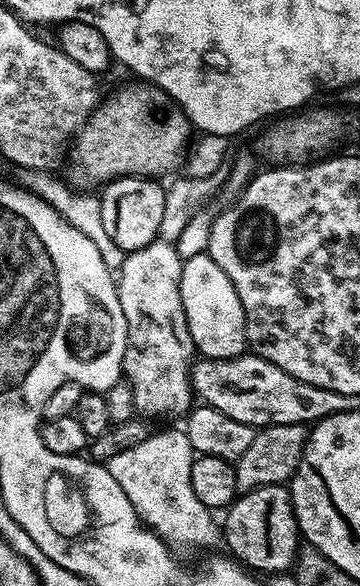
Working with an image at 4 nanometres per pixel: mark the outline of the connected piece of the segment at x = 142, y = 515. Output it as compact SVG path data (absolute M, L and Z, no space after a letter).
M179 428L167 429L164 433L152 432L143 442L137 443L135 447L130 447L129 450L121 451L120 454L113 455L106 461L109 475L113 475L113 479L117 479L117 487L121 487L121 491L125 491L129 503L133 503L140 522L146 528L152 529L171 547L192 545L195 549L207 549L210 545L220 544L221 541L221 529L217 521L211 518L214 517L212 510L207 509L205 503L201 503L201 499L197 499L197 495L193 491L191 468L196 456L195 448L189 443L186 432Z

